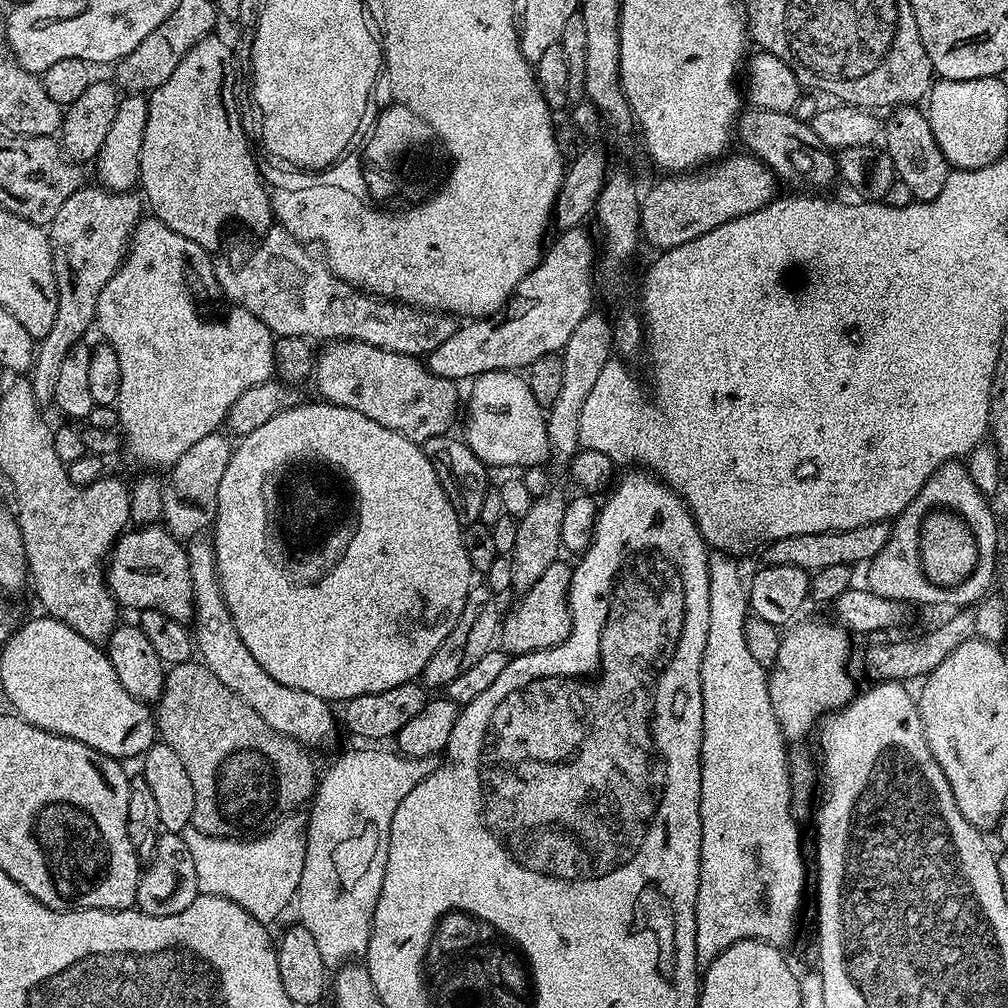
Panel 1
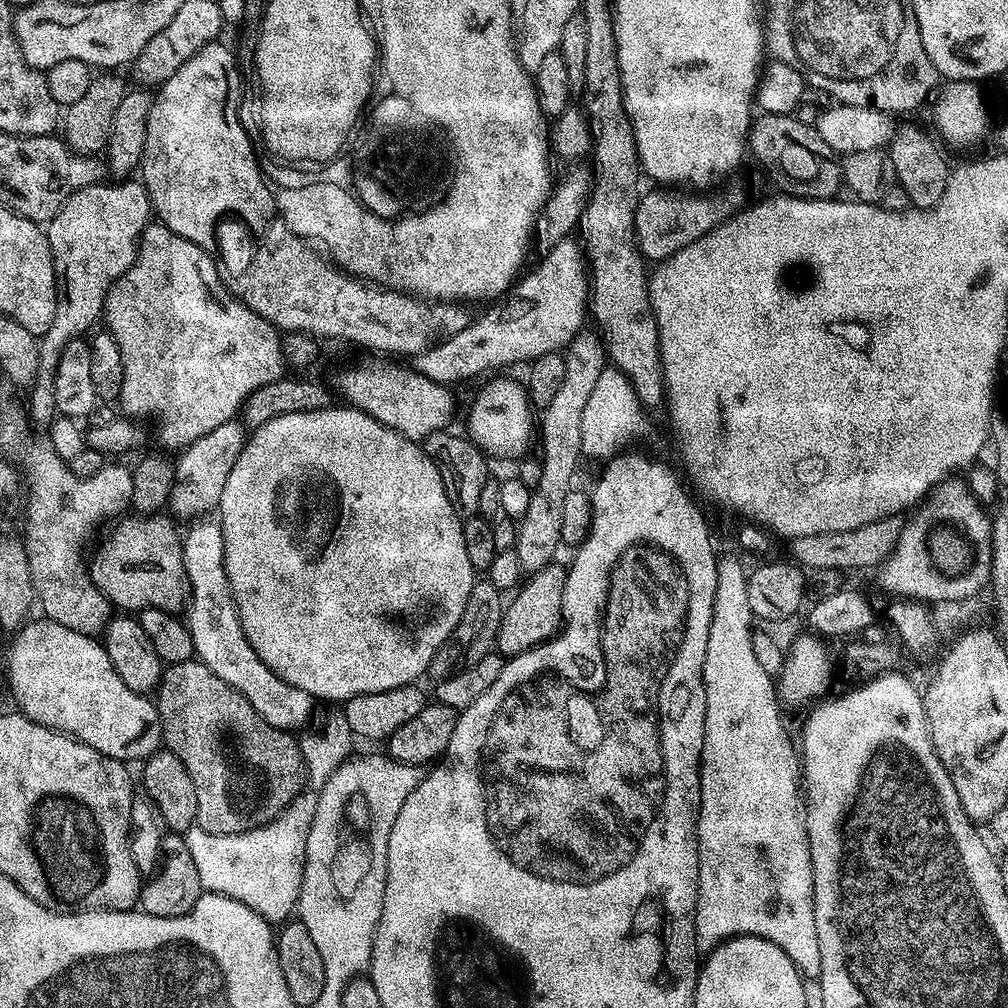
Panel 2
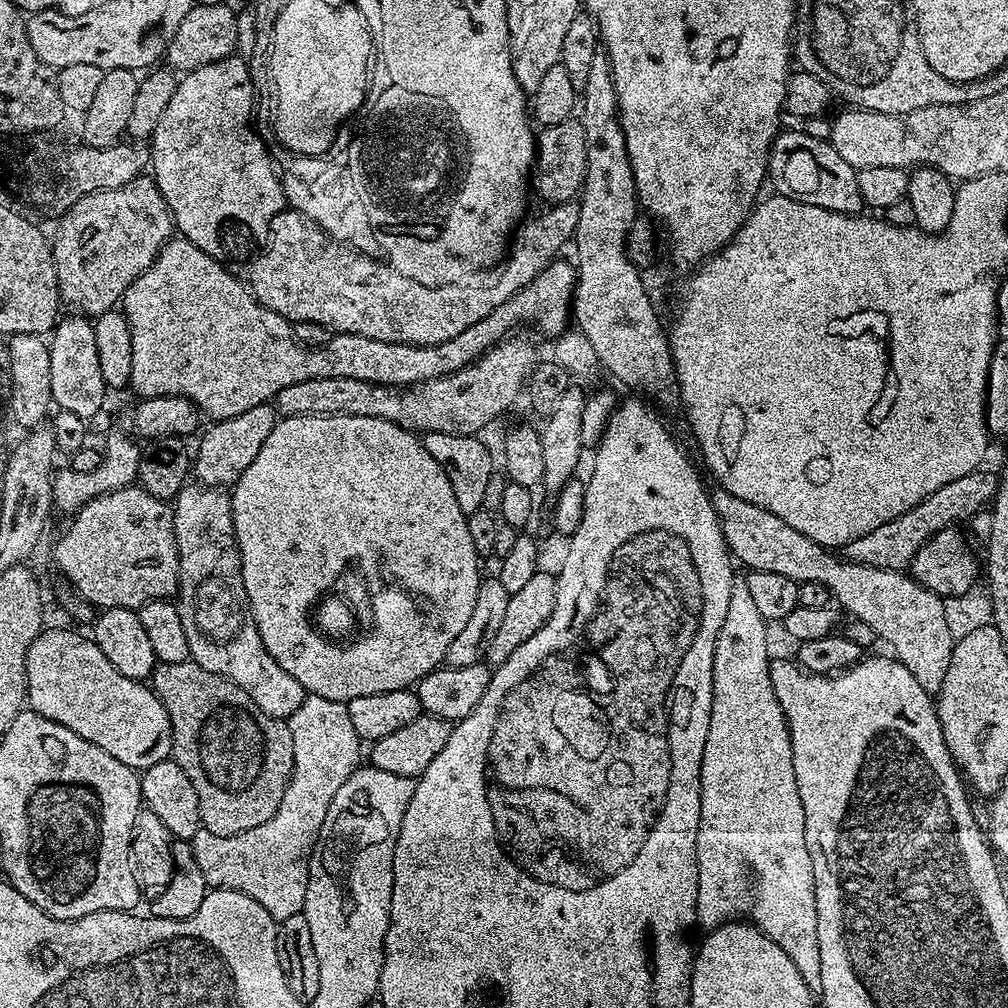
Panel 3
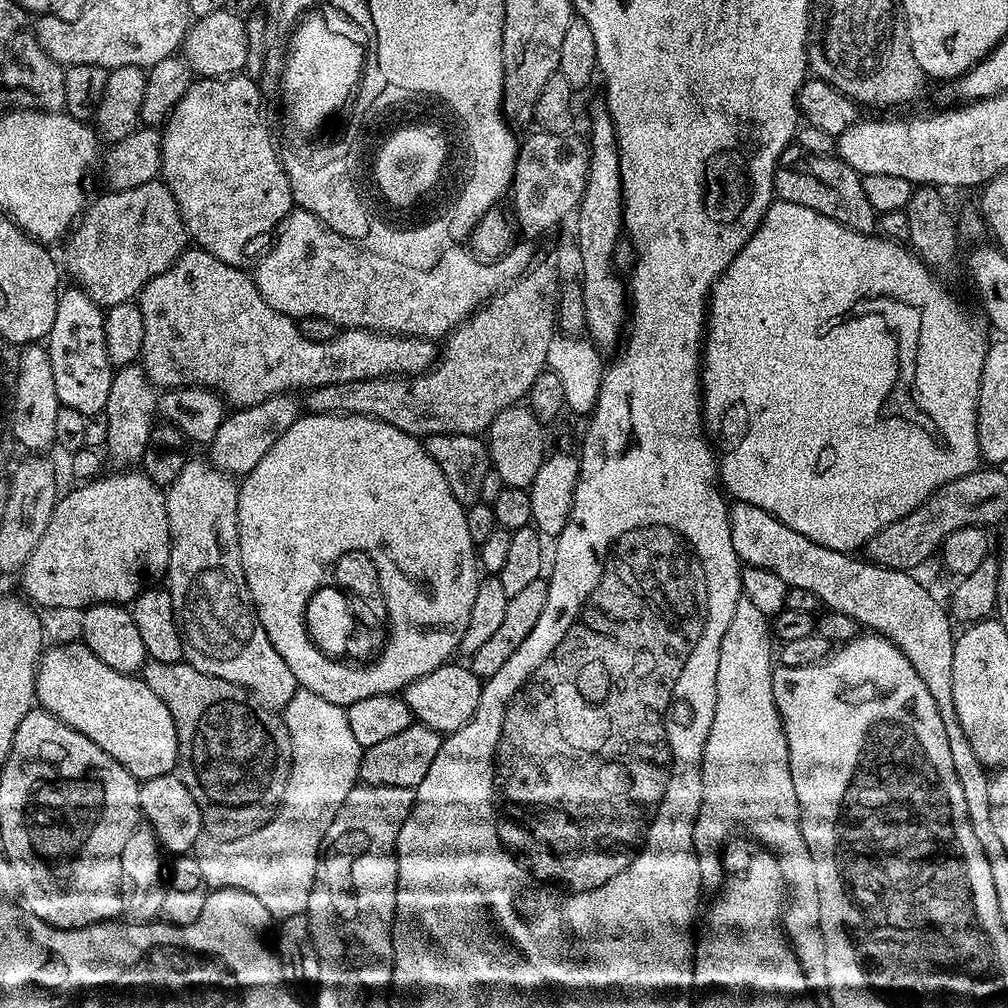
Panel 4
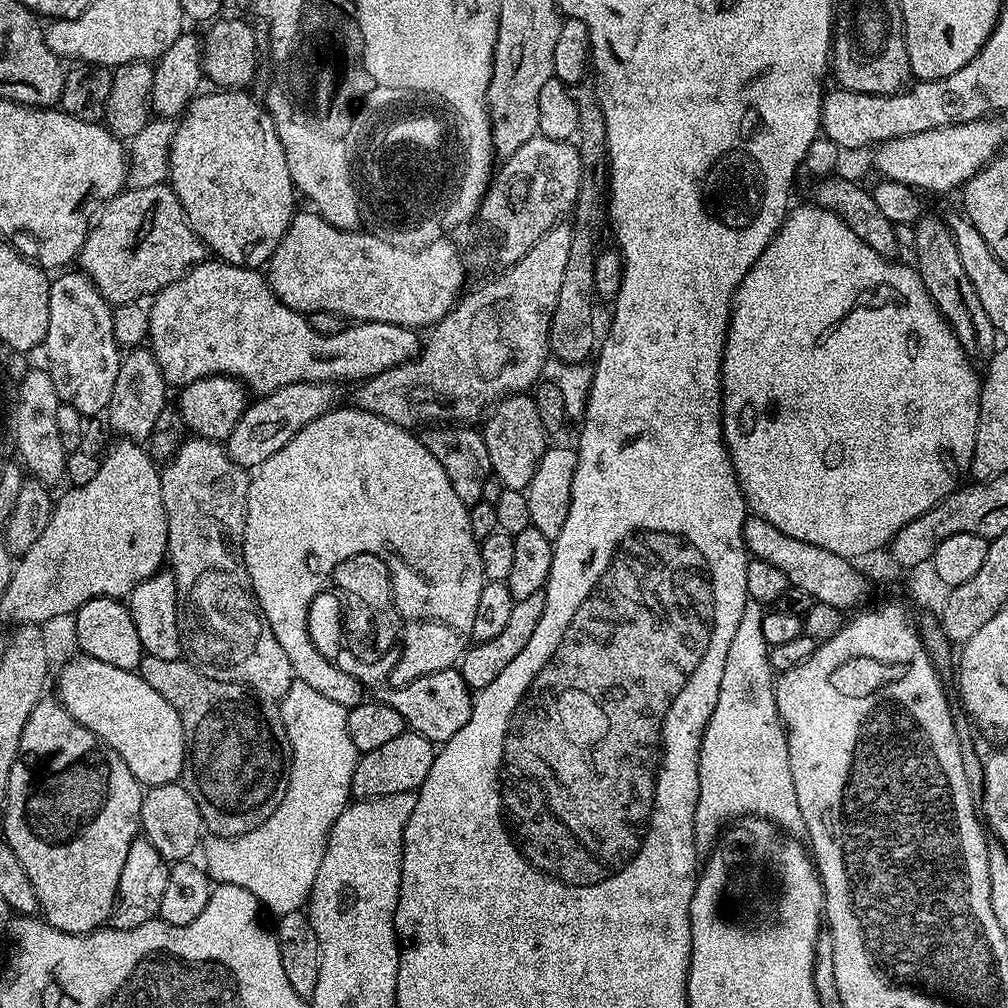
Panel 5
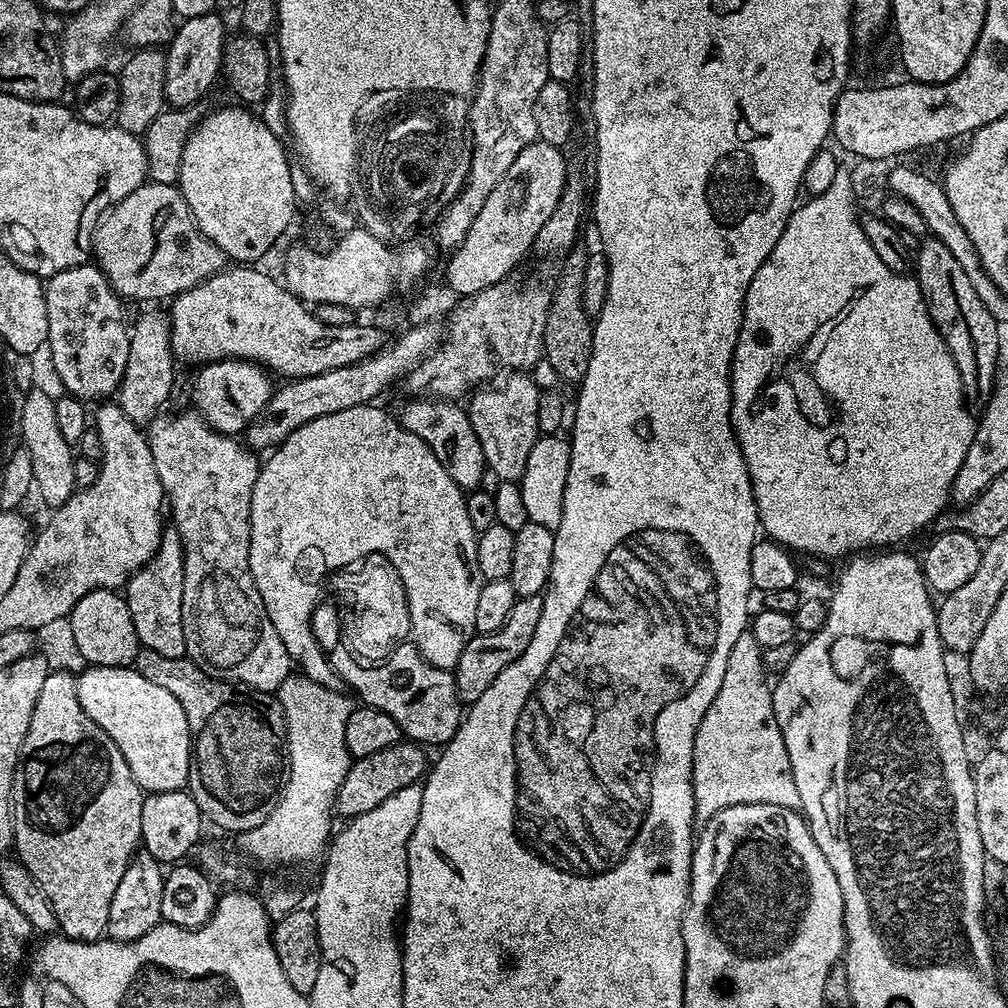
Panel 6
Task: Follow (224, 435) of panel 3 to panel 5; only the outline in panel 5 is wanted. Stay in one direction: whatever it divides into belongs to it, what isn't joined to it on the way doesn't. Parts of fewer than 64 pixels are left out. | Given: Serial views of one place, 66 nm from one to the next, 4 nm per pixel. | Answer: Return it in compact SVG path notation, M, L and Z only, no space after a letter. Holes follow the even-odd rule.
M302 382L301 384L291 384L282 386L278 390L271 392L269 396L260 396L256 401L249 403L245 407L242 418L238 418L238 426L229 434L226 441L228 456L238 466L245 470L255 470L260 467L270 454L278 454L302 426L314 422L314 418L322 418L322 414L331 412L337 407L335 383L329 382Z

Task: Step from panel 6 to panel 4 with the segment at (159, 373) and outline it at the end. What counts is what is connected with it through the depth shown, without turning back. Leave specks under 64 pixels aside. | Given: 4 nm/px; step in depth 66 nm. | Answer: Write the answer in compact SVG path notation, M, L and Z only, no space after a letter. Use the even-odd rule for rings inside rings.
M139 363L127 364L124 368L115 369L112 385L110 386L110 411L108 417L108 443L106 452L109 457L113 456L120 466L136 466L141 463L144 451L147 448L148 439L154 427L152 412L158 408L158 392L153 385L148 383L148 376L144 373L143 367Z

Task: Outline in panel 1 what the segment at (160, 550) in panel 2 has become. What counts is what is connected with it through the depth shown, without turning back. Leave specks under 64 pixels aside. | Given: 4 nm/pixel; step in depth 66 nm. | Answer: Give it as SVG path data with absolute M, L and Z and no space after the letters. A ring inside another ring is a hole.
M136 526L125 531L110 553L106 579L117 605L135 610L153 608L181 622L193 619L196 587L190 578L188 549L163 526Z

